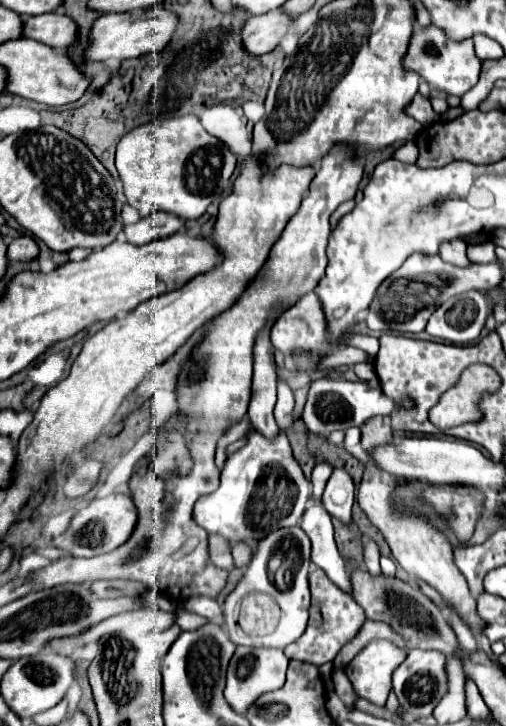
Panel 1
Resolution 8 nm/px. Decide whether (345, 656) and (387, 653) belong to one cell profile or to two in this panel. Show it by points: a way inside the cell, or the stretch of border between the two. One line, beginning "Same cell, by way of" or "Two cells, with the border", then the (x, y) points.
Two cells, with the border (345, 669), (352, 662), (352, 659), (373, 640), (388, 640), (398, 649), (403, 649), (407, 652)

